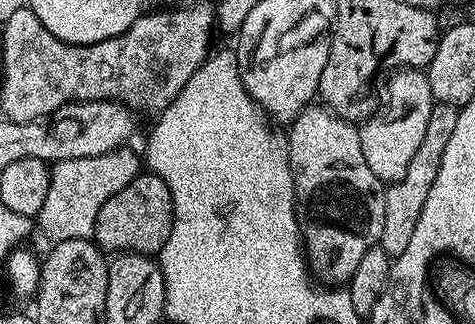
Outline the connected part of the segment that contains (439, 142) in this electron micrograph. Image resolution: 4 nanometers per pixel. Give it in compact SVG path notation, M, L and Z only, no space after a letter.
M434 102L431 121L427 121L427 133L423 133L423 142L419 149L415 149L407 171L399 181L390 183L385 188L383 233L379 246L391 257L403 253L403 249L407 249L407 244L411 241L415 221L419 221L419 213L423 213L423 201L427 201L427 193L431 193L431 185L435 185L435 173L439 173L439 161L443 161L443 149L447 149L447 141L451 141L451 133L455 130L457 112L456 107Z

